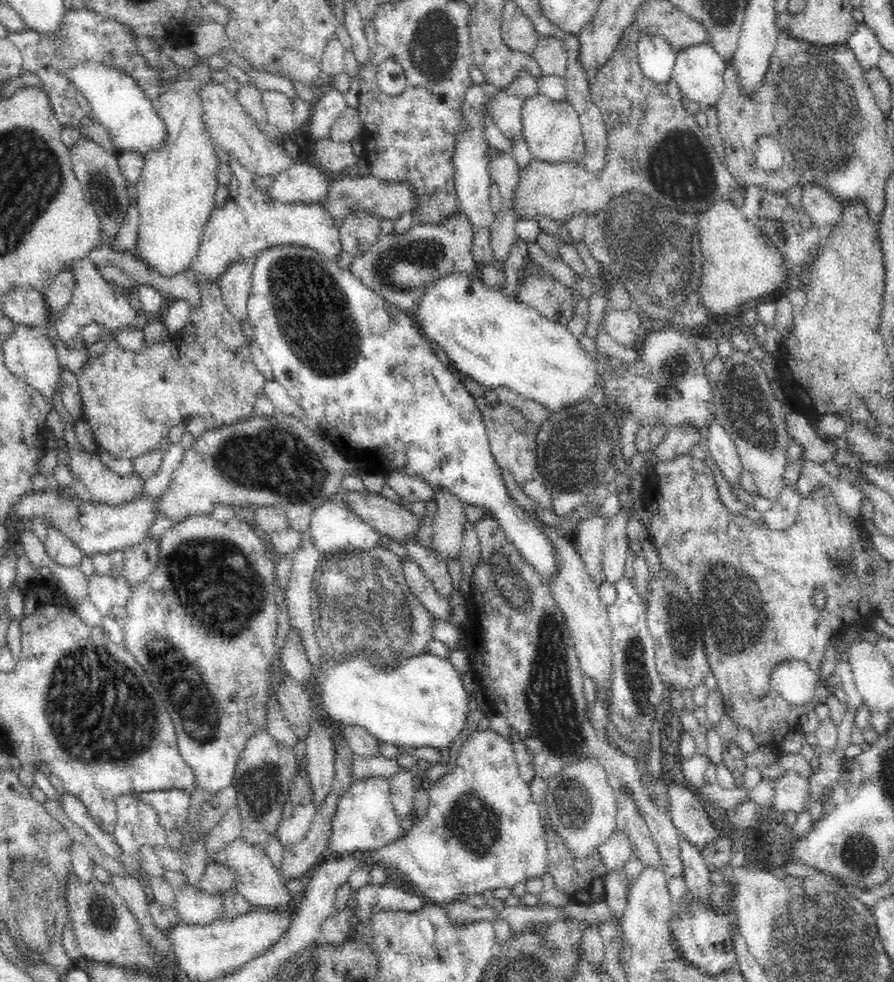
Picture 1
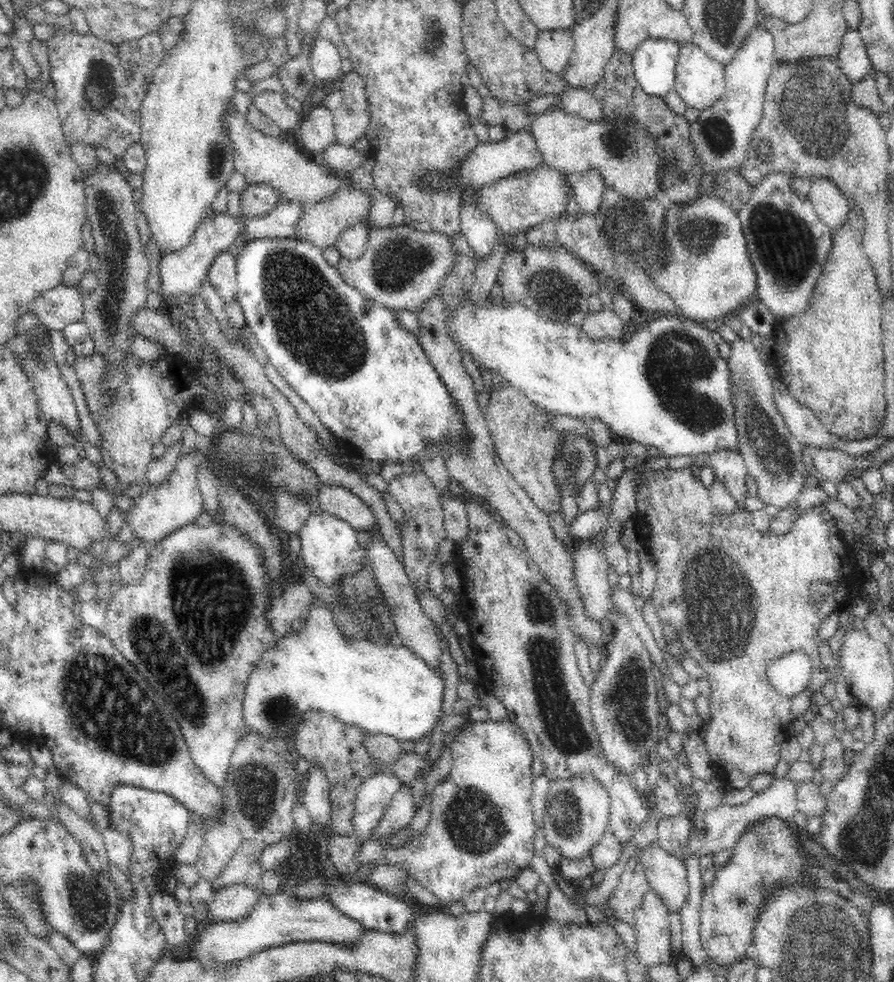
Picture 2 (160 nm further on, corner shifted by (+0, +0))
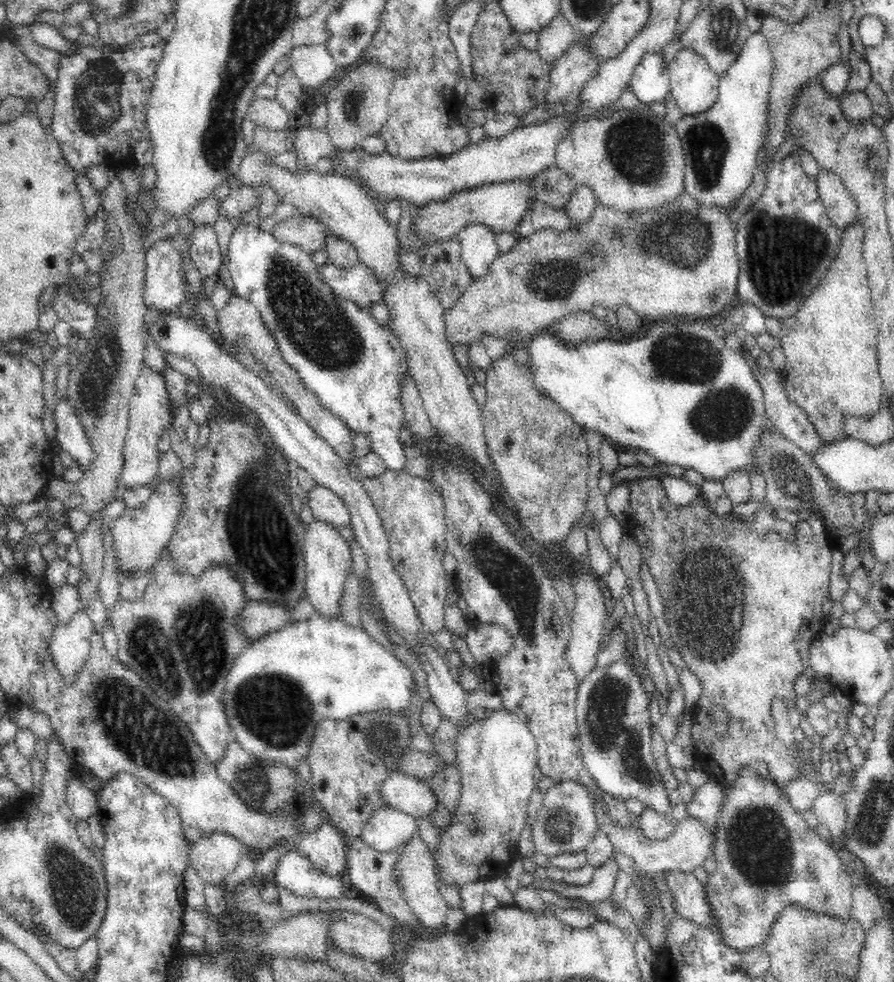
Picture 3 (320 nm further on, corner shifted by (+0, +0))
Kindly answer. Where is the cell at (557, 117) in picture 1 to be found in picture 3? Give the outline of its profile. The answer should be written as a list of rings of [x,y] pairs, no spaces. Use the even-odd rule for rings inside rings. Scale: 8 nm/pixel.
[[[648,107],[622,109],[608,118],[588,116],[570,121],[555,142],[555,166],[574,177],[578,184],[592,187],[600,205],[623,213],[643,213],[648,209],[657,209],[685,190],[685,156],[676,127],[656,116]]]

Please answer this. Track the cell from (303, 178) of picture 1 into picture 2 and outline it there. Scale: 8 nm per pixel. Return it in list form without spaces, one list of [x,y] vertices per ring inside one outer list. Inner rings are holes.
[[[253,184],[248,190],[240,193],[240,208],[242,213],[262,216],[273,211],[279,202],[282,202],[282,191],[270,184]]]

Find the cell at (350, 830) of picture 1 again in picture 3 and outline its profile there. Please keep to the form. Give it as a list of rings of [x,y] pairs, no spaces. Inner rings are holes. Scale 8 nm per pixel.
[[[398,770],[392,771],[382,781],[380,792],[383,804],[400,809],[416,819],[430,816],[438,804],[427,784]]]

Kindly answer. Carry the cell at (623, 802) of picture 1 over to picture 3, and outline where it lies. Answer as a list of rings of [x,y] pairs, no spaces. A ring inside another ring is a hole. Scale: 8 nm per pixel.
[[[666,871],[666,889],[678,917],[701,928],[711,929],[714,917],[708,907],[705,885],[690,872]]]

